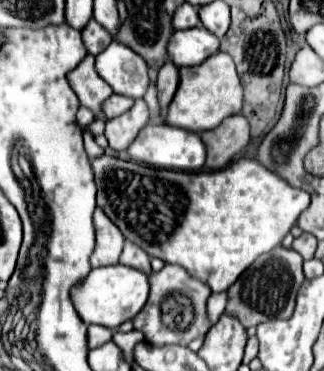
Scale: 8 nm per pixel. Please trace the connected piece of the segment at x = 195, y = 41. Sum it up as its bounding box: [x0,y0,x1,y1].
[167,26,219,66]

